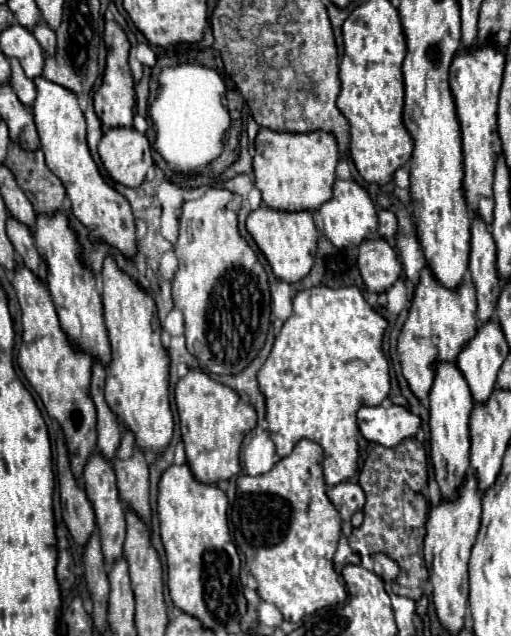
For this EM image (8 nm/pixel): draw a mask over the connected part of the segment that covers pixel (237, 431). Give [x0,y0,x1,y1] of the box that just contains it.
[175,368,257,484]

